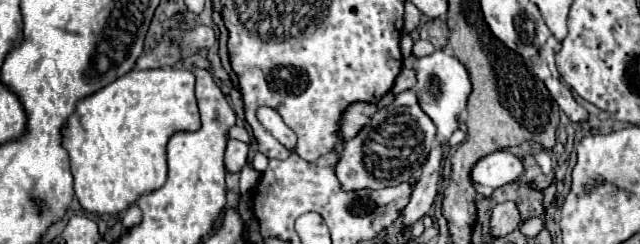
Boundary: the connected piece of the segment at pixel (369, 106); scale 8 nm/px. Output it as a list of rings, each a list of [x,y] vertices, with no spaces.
[[[357,101],[347,111],[343,111],[339,119],[339,139],[353,139],[371,119],[371,115],[377,111],[373,103]]]

